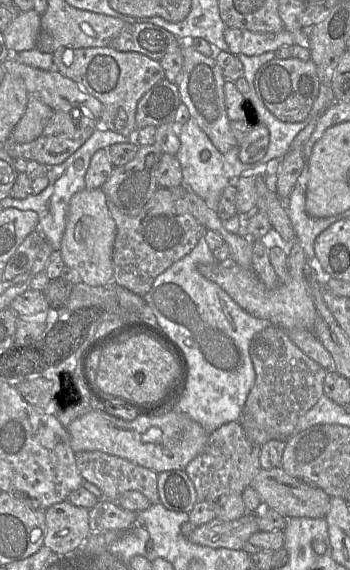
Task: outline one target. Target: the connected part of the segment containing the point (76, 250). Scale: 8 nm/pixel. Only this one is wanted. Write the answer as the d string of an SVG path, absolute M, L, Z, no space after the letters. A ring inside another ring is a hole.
M101 188L84 189L70 200L65 231L61 240L61 258L64 264L76 270L81 281L89 286L104 286L113 281L112 252L117 227Z

